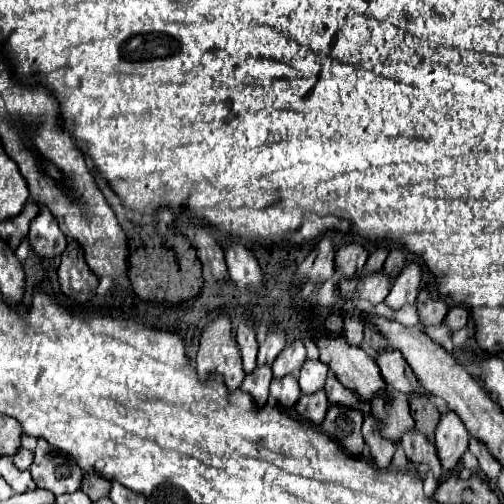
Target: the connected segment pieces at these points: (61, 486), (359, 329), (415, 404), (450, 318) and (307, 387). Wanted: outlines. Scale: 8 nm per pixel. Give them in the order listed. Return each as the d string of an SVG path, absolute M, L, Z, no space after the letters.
M39 439L37 443L35 461L29 471L37 487L47 489L55 495L79 491L83 475L85 475L83 469L69 455L53 449L43 439Z
M347 317L345 325L343 325L343 337L347 339L347 343L351 343L355 347L361 347L361 343L363 343L363 325L359 325L359 321Z
M413 395L409 399L409 405L411 405L411 415L415 419L415 427L417 431L421 431L423 435L427 435L431 441L435 437L435 427L437 427L437 421L439 421L439 413L435 409L435 403L433 403L433 397L427 395L427 397L421 397L421 395Z
M453 307L447 317L445 317L445 325L449 327L449 331L457 331L457 329L463 329L467 325L467 311L463 307Z
M305 361L301 373L299 373L299 387L301 395L313 395L315 391L325 387L325 377L327 377L329 367L323 365L321 361Z

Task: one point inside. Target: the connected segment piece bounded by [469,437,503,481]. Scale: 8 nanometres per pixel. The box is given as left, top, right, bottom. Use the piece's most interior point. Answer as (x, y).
(487, 464)

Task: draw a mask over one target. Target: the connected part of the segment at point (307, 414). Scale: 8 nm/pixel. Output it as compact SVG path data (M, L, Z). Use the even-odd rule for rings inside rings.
M325 391L315 393L315 397L301 397L297 401L297 405L295 405L295 411L303 419L307 419L307 421L311 421L315 425L321 425L323 423L327 409L329 409L329 401L325 397Z

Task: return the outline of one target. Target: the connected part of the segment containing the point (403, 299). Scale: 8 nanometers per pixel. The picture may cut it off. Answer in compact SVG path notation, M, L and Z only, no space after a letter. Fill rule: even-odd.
M411 263L403 269L403 273L395 279L385 305L393 311L401 309L403 305L411 305L417 299L419 287L421 287L421 277L423 277L423 269L417 263Z

